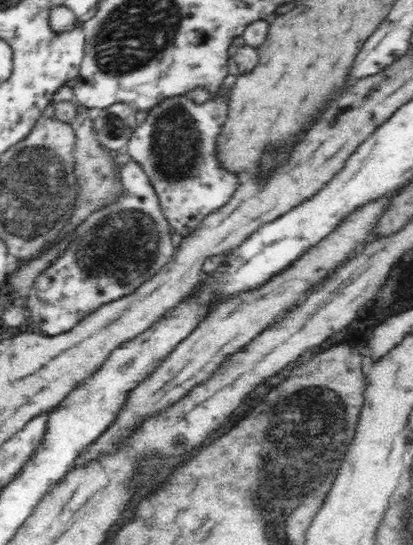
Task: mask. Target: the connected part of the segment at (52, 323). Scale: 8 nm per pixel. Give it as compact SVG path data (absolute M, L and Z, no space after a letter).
M131 160L119 168L123 191L112 203L91 213L70 235L68 247L56 255L56 259L42 269L34 279L31 291L26 295L26 308L30 318L45 336L60 335L78 326L86 316L96 311L102 304L135 292L146 280L156 275L165 263L170 263L175 252L172 245L171 226L162 213L156 190L149 176L138 163Z

